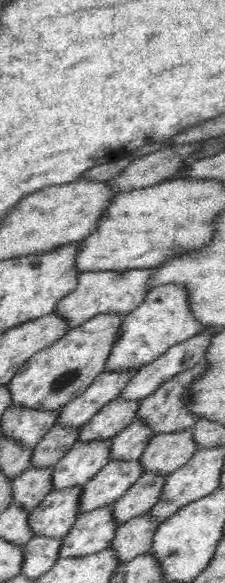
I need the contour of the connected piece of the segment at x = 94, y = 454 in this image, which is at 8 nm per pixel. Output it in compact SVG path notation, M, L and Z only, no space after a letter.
M80 441L54 466L52 490L84 485L106 466L112 455L113 441Z

